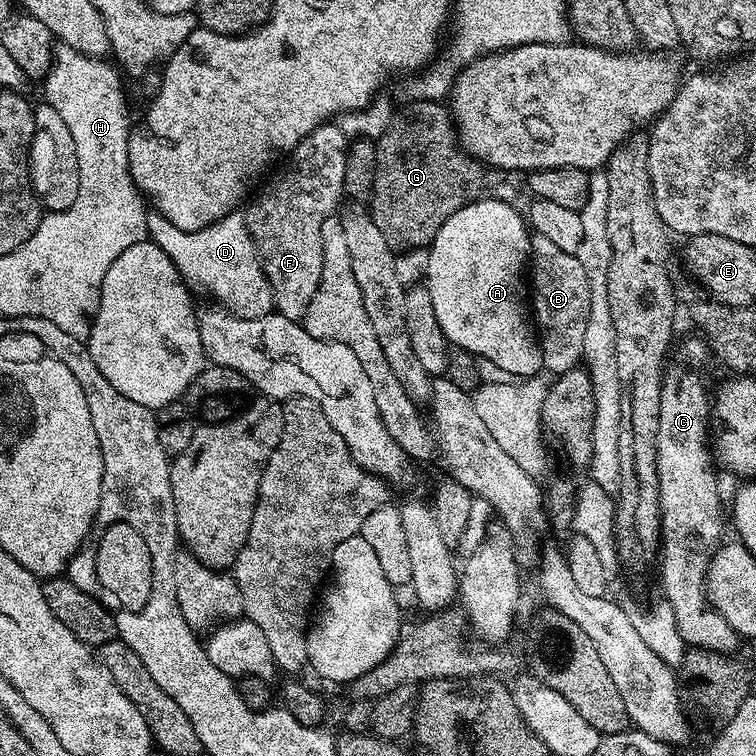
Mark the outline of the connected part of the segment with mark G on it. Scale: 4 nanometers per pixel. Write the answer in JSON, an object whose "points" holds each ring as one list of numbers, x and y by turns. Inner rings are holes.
{"points":[[410,100,393,111,385,132,375,141,376,169,374,170,374,190,370,201,370,214,374,218,374,226,382,230,382,238,394,250,400,248,427,249,434,242,438,230,450,218,450,214,458,214,462,206,481,199,485,191,485,165,473,158,469,152,460,147,459,139,454,131,454,121,449,109,438,100]]}

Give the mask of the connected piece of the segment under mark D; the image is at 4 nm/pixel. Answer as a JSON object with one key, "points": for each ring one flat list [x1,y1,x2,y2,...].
{"points":[[149,211,146,218,148,227,148,239,158,245,166,255,172,259,174,266,179,270,181,276,189,285,201,288,204,292,209,292,213,296,215,303,224,308,227,312,237,318,250,318,257,320,263,316,273,315,274,305,272,303,272,287,264,273,264,267,260,265,260,253,256,250,256,244,252,241,252,235,248,229,247,222,239,211,223,216,221,220,215,220,210,226,202,230,187,232,178,230,174,222,167,220,161,212]]}

